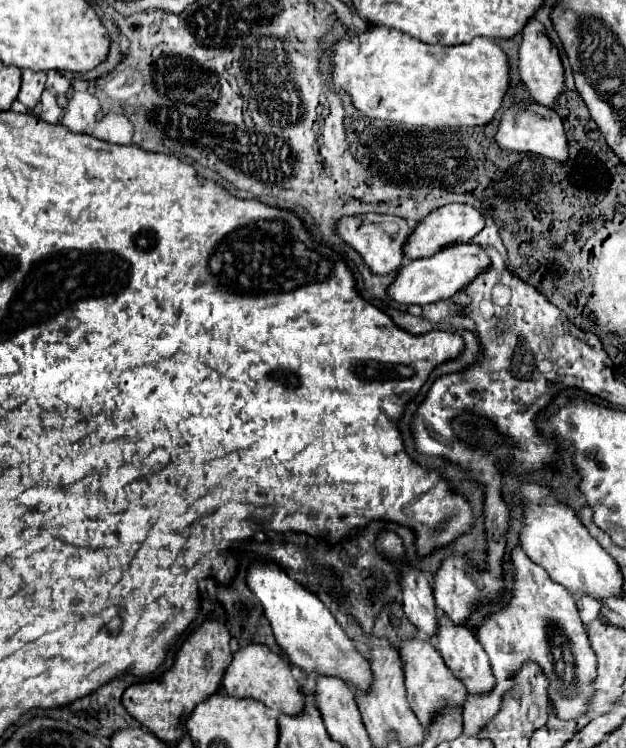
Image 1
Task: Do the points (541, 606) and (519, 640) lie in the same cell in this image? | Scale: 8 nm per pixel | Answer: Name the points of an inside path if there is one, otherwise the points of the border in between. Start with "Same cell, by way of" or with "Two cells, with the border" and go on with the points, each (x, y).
Same cell, by way of (525, 624)

